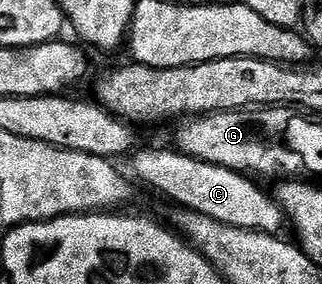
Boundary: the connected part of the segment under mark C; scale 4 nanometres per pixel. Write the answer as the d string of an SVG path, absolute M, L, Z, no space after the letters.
M145 147L134 150L133 171L153 191L166 195L178 208L195 213L203 213L203 217L215 217L217 223L231 225L248 231L261 231L265 235L280 236L281 226L286 226L285 212L272 194L269 195L261 187L256 187L248 174L232 171L223 165L208 163L181 151L170 149L163 151L157 147Z

